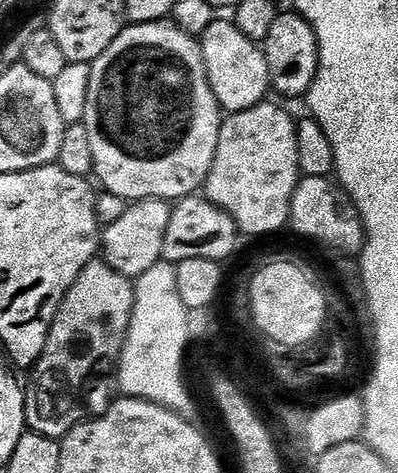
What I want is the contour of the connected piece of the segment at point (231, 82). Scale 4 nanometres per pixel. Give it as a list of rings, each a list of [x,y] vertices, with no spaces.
[[[221,17],[214,18],[211,29],[199,37],[203,61],[207,69],[207,81],[217,98],[217,104],[222,112],[232,113],[251,109],[255,105],[266,102],[270,94],[269,70],[265,60],[264,50],[254,40],[249,39],[236,22],[229,23]]]

